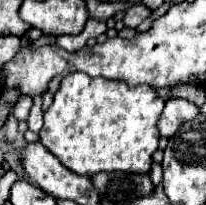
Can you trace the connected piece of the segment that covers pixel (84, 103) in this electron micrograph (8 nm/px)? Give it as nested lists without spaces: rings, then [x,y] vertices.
[[[69,74],[63,78],[61,88],[55,94],[51,108],[45,112],[45,124],[39,132],[41,144],[53,152],[69,170],[93,176],[99,172],[149,172],[153,164],[153,152],[157,150],[159,132],[157,120],[163,112],[165,100],[151,86],[129,88],[119,80],[89,78],[87,74]]]

